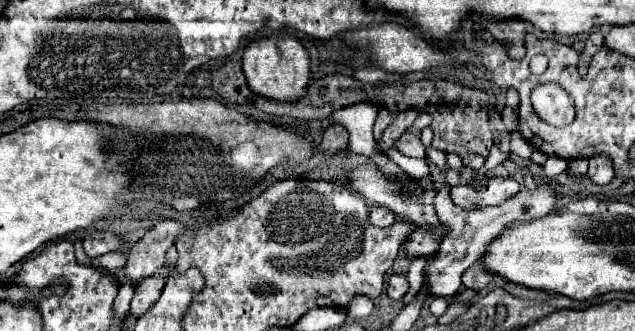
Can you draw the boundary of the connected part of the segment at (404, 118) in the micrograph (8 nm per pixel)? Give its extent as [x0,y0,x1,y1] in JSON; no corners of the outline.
[380,109,418,147]

